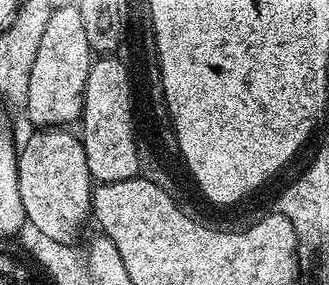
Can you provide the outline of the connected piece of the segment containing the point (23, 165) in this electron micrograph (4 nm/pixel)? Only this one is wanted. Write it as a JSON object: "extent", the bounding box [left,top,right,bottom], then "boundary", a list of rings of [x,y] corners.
{"extent":[17,127,95,245],"boundary":[[[41,127],[25,141],[25,146],[20,146],[17,154],[17,170],[19,171],[19,195],[23,203],[25,220],[52,239],[60,243],[73,245],[76,237],[80,235],[81,228],[91,217],[93,207],[93,191],[95,182],[89,174],[87,167],[87,151],[83,147],[80,136],[65,127]]]}

